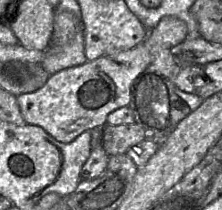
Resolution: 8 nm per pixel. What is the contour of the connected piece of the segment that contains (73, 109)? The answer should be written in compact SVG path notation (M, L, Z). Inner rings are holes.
M164 16L155 28L149 30L144 42L136 47L63 69L50 75L39 90L17 96L21 114L27 124L43 128L59 142L70 143L86 130L104 127L111 112L128 106L131 86L151 63L150 50L153 46L171 49L187 37L188 28L184 21L174 16Z

